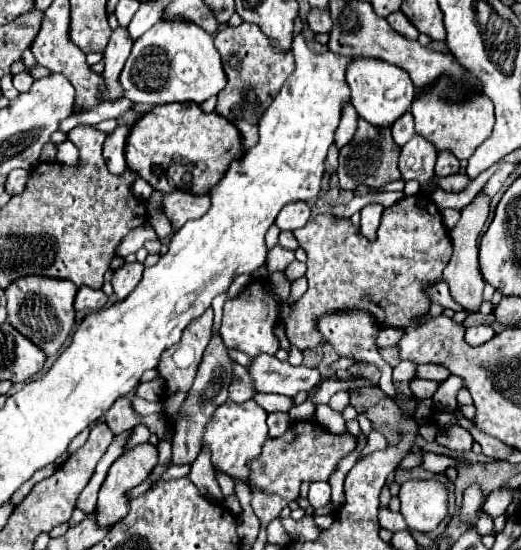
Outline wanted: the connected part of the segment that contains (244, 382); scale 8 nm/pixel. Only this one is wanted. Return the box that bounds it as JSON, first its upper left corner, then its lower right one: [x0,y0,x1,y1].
[228,362,257,402]

